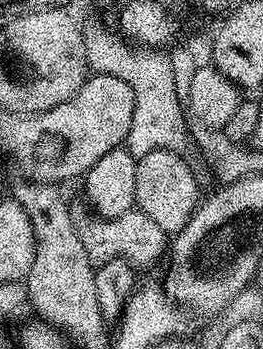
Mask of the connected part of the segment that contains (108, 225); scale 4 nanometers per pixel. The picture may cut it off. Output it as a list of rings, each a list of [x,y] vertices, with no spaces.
[[[74,199],[70,201],[70,214],[76,227],[76,235],[80,235],[80,243],[84,243],[88,263],[96,267],[117,257],[123,257],[135,270],[142,271],[149,265],[156,264],[161,257],[163,260],[167,256],[168,234],[141,211],[131,211],[119,217],[99,217],[85,200]]]

